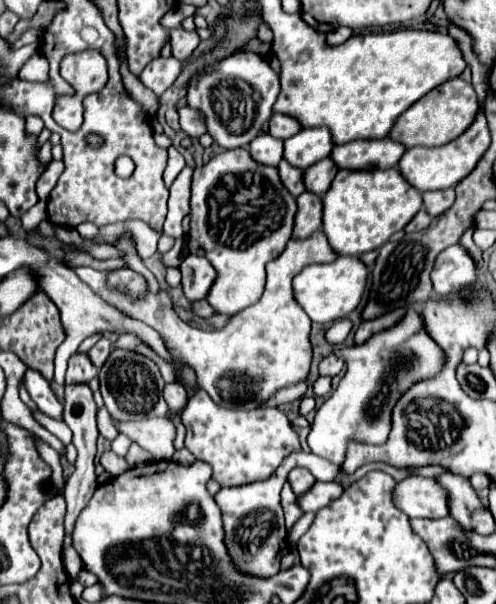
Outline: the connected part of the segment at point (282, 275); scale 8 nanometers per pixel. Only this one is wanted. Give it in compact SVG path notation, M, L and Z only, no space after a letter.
M313 232L311 236L301 240L291 238L283 254L267 264L267 284L263 296L249 308L235 314L225 328L213 332L197 330L185 324L175 314L169 292L159 292L157 296L149 292L143 300L133 302L125 294L107 288L109 272L99 272L91 266L79 266L75 268L75 274L93 292L99 292L99 296L103 296L109 304L117 306L127 316L155 328L161 334L167 350L171 352L175 366L189 366L195 372L195 386L199 390L205 390L215 404L233 410L253 410L277 390L307 378L311 364L311 320L297 304L291 280L305 266L315 262L333 262L337 256L339 254L333 252L323 232Z

